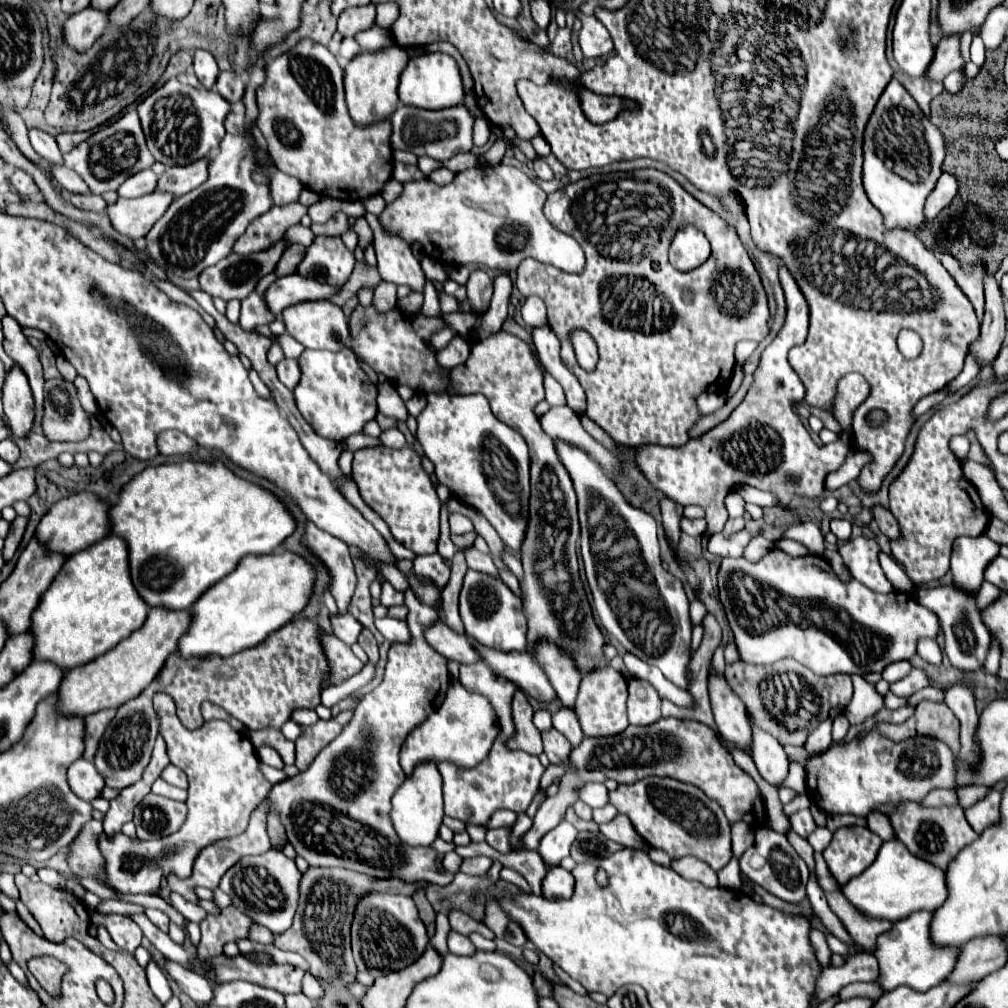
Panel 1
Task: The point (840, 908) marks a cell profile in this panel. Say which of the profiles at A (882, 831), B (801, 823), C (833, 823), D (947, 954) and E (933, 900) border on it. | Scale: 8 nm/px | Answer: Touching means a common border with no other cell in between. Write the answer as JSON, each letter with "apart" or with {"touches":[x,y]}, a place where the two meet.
{"A":"apart","B":"apart","C":"apart","D":{"touches":[877,936]},"E":{"touches":[860,911]}}

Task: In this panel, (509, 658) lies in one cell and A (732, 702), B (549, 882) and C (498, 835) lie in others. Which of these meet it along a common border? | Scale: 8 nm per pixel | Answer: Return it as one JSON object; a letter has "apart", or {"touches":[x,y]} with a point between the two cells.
{"A":"apart","B":"apart","C":"apart"}

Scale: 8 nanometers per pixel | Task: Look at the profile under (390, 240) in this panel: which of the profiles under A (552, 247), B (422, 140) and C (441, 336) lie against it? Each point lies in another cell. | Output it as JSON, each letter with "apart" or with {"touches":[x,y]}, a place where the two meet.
{"A":{"touches":[392,231]},"B":"apart","C":"apart"}

